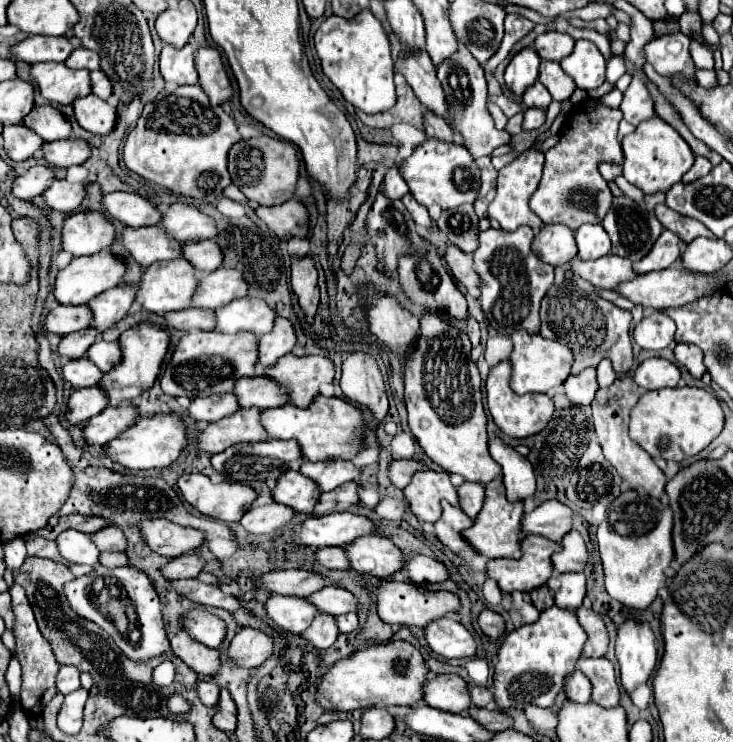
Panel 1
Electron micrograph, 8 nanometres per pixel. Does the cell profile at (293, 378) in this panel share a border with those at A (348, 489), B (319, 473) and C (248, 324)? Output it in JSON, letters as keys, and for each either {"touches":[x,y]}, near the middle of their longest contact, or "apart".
{"A":"apart","B":"apart","C":"apart"}

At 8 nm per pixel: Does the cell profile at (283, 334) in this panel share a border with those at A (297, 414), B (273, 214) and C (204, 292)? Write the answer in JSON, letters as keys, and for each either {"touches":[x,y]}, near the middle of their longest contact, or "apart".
{"A":"apart","B":"apart","C":"apart"}

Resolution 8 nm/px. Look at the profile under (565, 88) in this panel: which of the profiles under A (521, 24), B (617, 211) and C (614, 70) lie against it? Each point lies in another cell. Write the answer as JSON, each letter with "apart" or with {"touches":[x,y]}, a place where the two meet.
{"A":"apart","B":"apart","C":"apart"}

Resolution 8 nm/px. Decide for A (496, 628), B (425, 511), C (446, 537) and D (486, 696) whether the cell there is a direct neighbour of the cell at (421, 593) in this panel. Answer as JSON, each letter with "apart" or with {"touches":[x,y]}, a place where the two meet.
{"A":"apart","B":"apart","C":"apart","D":"apart"}

